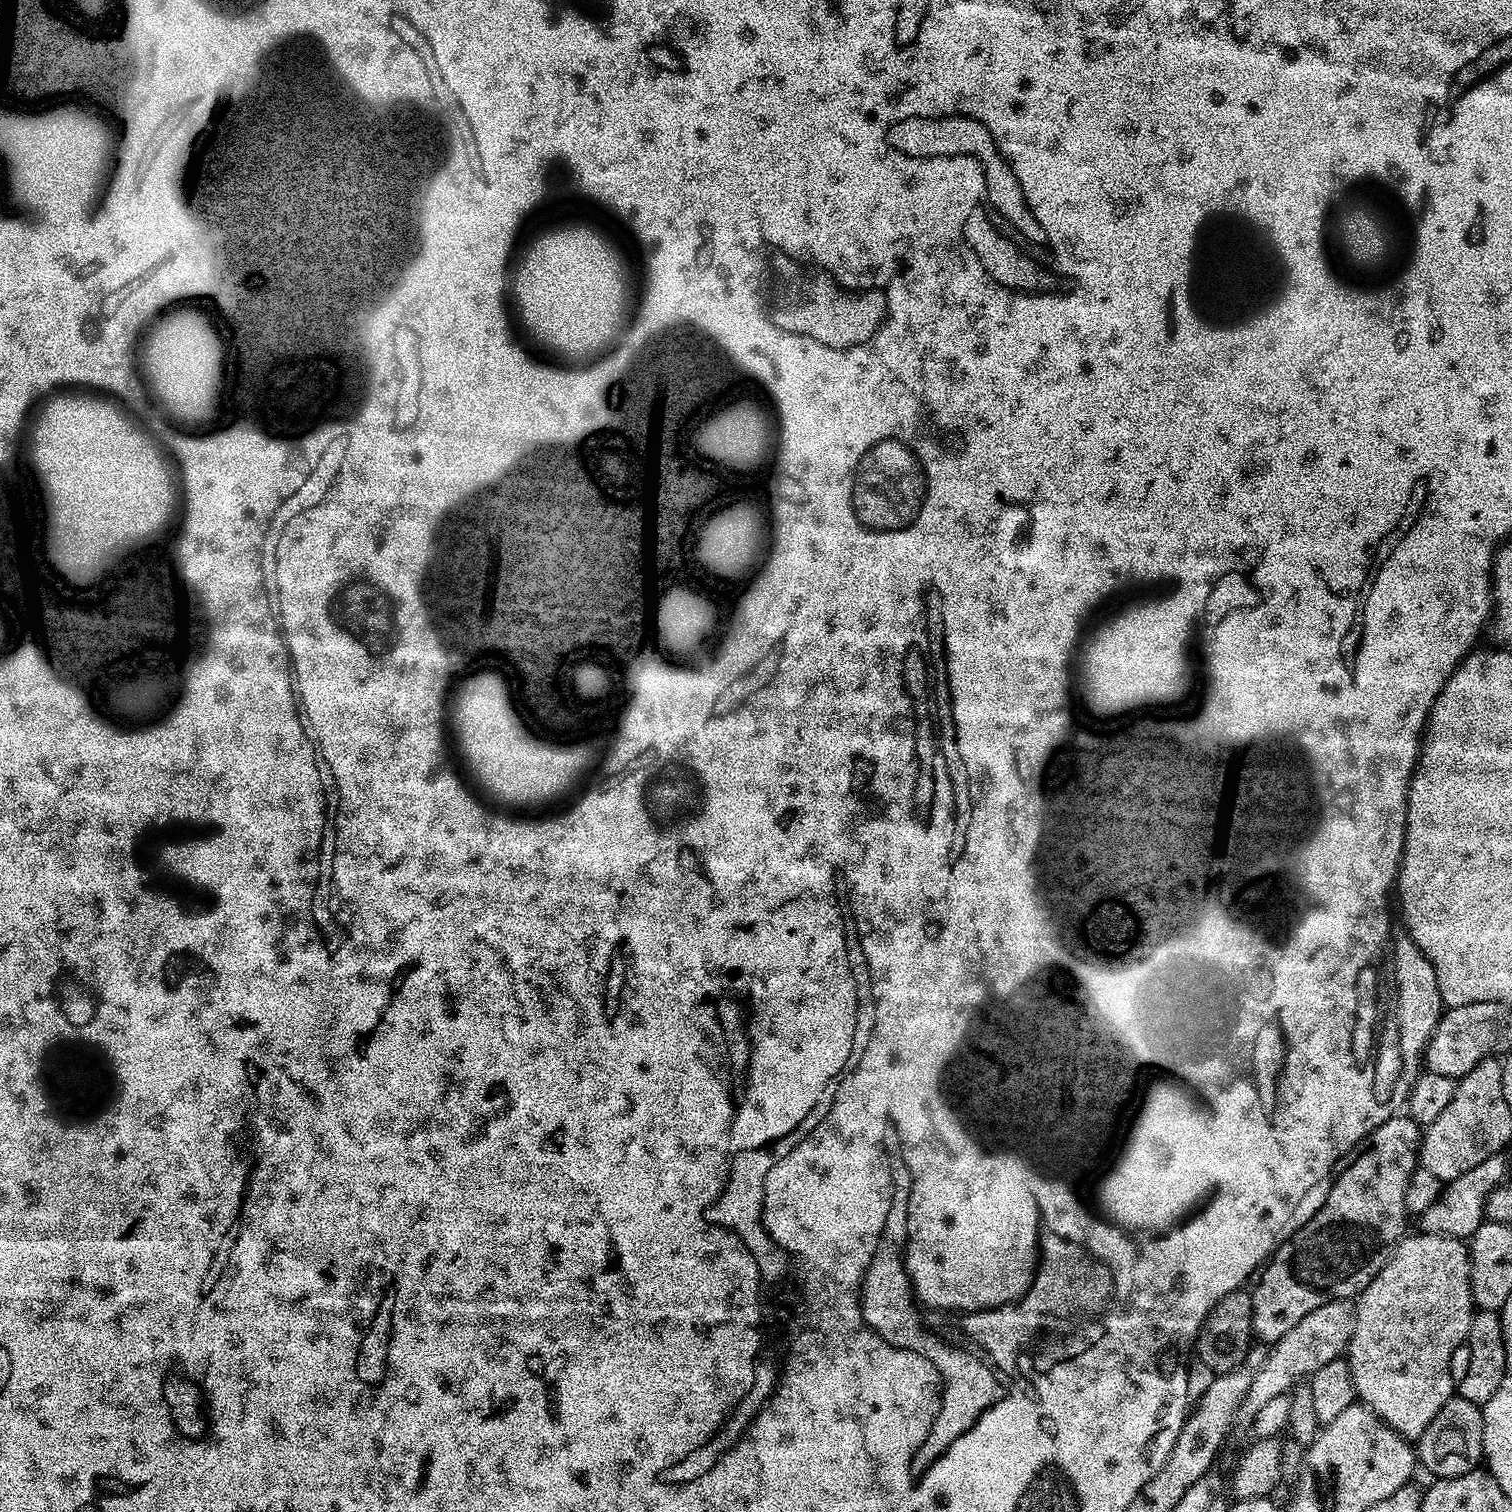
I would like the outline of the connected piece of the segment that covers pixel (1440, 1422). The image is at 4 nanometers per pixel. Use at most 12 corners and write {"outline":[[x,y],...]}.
{"outline":[[1454,1394],[1418,1441],[1418,1460],[1449,1480],[1484,1460],[1481,1405]]}

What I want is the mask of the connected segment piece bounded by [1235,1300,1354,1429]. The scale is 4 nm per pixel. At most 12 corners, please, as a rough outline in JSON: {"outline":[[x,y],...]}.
{"outline":[[1354,1308],[1310,1310],[1268,1350],[1236,1411],[1247,1429],[1270,1398],[1341,1359]]}

